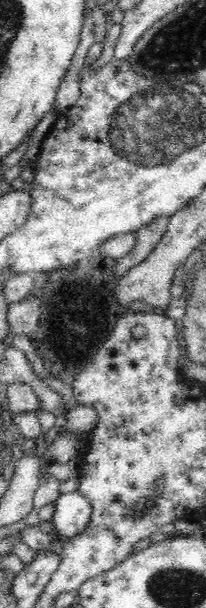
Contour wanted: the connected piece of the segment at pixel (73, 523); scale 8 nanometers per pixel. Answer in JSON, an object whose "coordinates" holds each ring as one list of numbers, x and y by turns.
{"coordinates":[[80,491,61,494,54,502,54,506,53,523,59,536,74,537,89,526,92,519,92,505]]}

